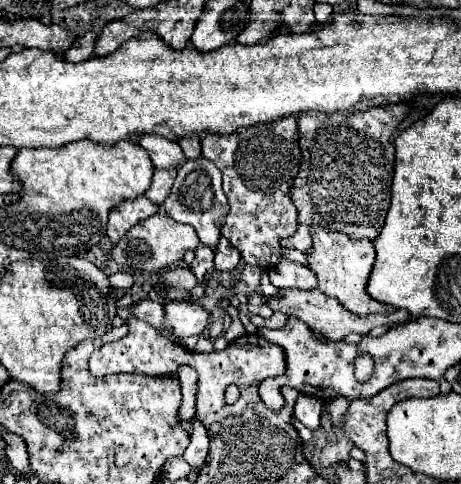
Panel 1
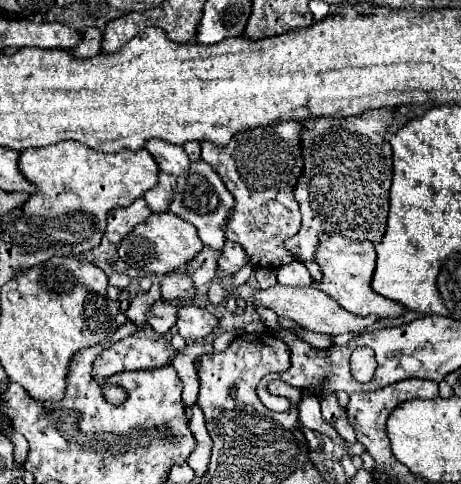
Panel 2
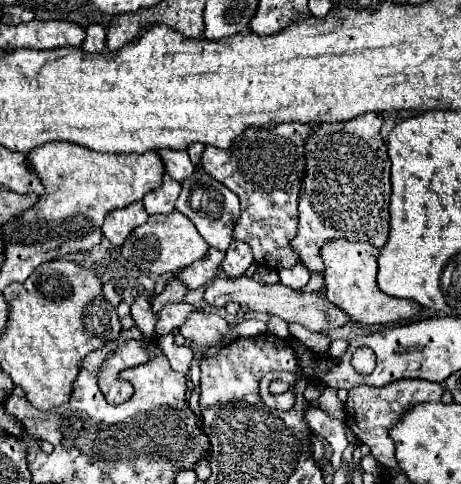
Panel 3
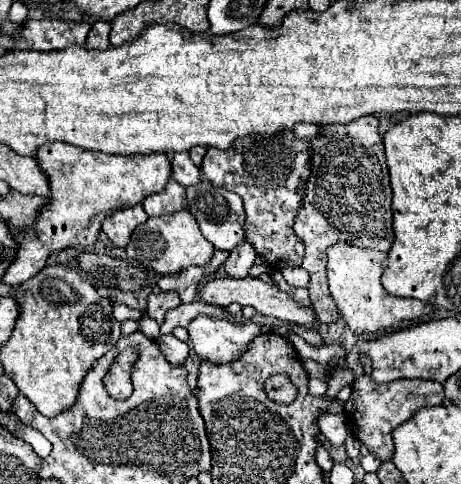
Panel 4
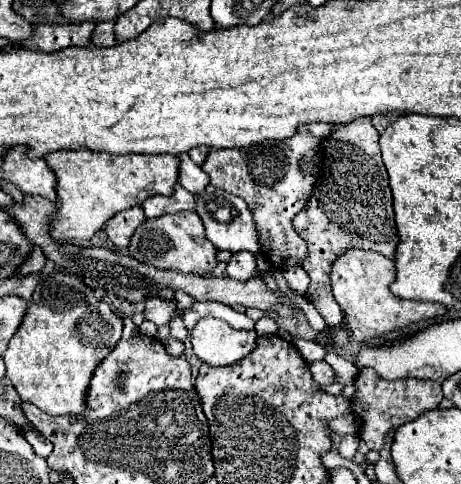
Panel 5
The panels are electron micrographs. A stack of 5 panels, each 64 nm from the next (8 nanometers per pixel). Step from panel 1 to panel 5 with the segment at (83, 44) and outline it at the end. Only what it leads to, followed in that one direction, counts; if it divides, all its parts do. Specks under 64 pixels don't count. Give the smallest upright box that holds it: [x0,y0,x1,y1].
[92,22,118,48]

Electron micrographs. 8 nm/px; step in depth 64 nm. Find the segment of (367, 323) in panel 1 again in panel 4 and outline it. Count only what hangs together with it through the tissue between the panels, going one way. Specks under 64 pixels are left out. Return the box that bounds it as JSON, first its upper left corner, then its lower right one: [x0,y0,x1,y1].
[200,276,316,326]

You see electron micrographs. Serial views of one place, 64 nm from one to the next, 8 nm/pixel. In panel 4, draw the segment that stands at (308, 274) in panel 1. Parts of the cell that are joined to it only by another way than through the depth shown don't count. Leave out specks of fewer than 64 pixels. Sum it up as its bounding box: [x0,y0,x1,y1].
[282,268,310,288]

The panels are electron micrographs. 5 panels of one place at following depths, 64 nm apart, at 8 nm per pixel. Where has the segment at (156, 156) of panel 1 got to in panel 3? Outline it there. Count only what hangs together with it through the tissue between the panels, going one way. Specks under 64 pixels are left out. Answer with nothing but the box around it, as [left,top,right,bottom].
[158,152,196,182]

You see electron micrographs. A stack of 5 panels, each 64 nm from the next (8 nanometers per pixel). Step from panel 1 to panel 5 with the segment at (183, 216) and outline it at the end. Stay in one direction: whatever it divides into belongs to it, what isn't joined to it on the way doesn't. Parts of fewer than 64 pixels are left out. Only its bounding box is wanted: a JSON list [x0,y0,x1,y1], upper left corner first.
[196,186,262,254]

